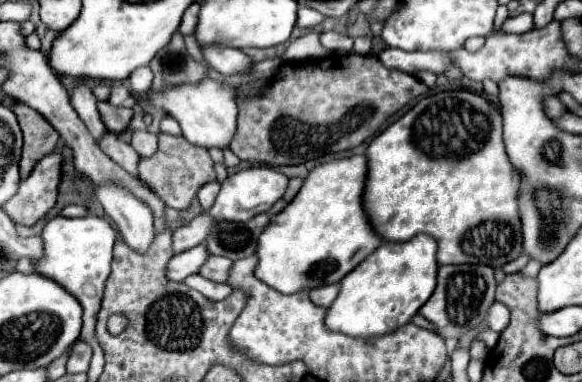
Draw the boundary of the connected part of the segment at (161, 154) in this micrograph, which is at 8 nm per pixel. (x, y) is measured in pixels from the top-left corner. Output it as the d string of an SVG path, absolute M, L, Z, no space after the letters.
M159 133L159 149L153 157L139 161L139 177L165 201L165 205L173 205L173 209L187 209L201 185L215 181L215 171L207 149L191 145L185 137Z

